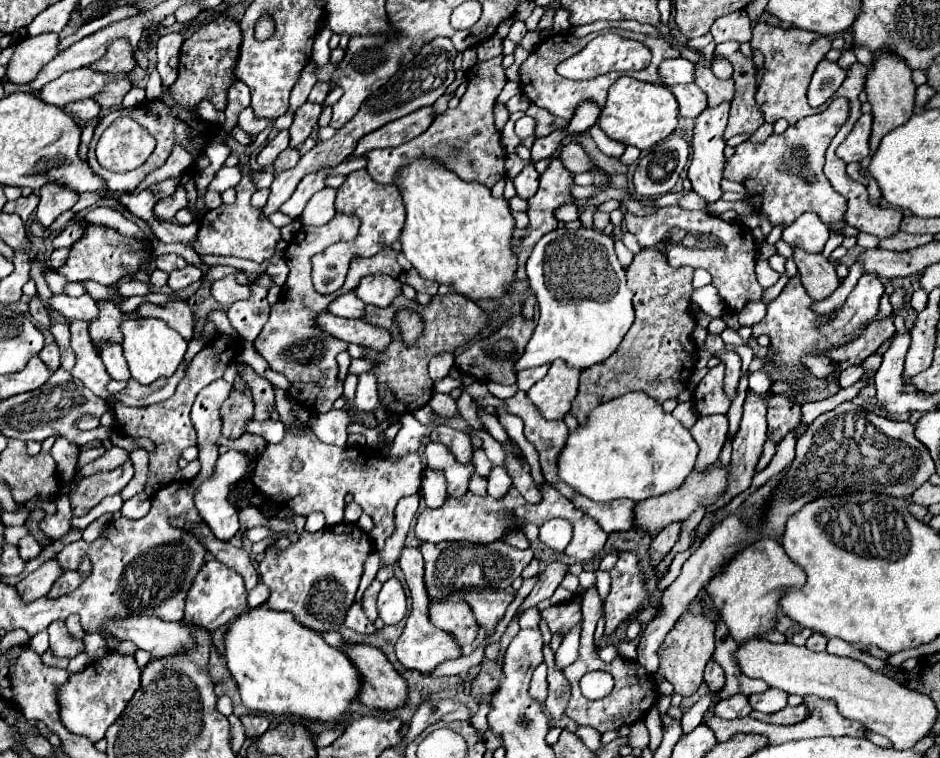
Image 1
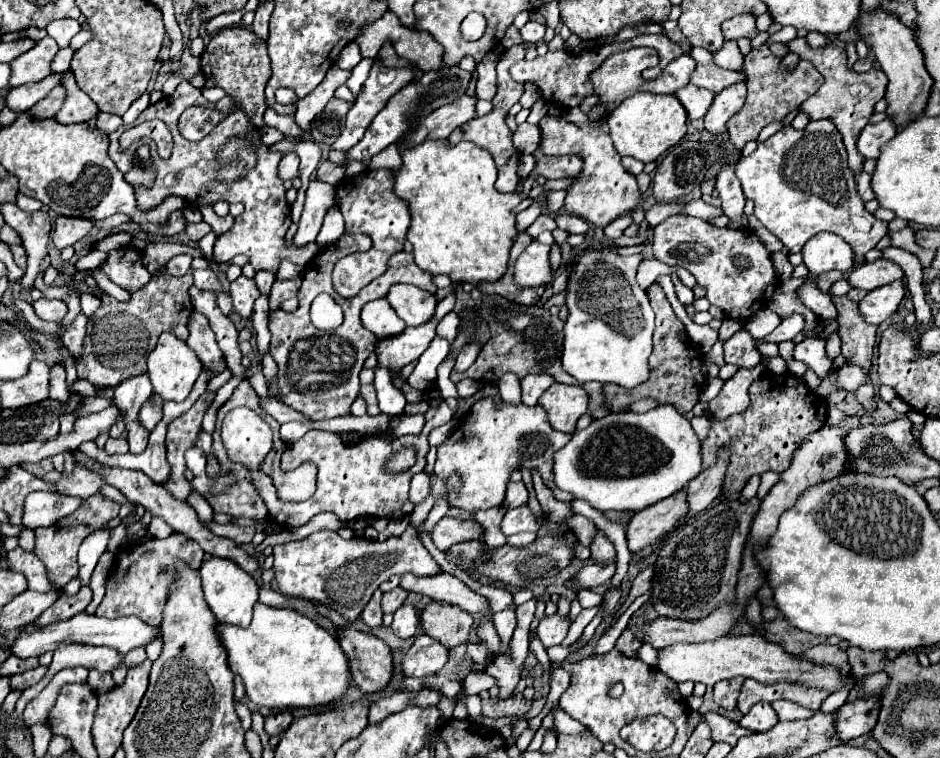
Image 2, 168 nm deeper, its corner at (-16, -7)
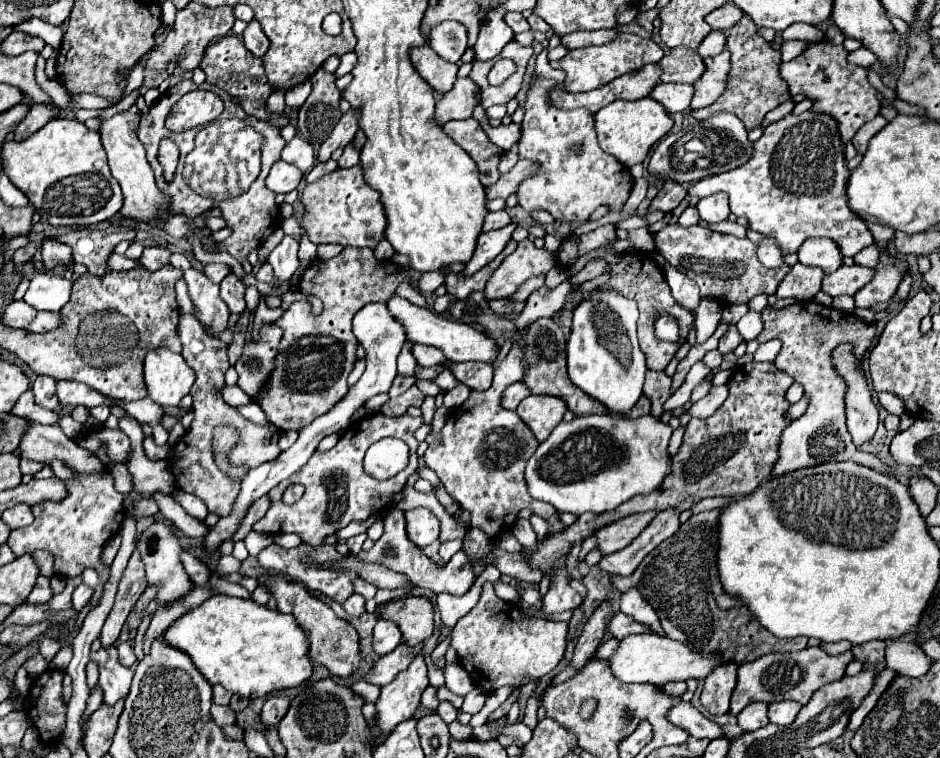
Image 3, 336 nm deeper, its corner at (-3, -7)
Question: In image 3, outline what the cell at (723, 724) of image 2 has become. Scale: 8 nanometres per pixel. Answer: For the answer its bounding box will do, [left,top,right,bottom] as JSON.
[669,702,725,738]

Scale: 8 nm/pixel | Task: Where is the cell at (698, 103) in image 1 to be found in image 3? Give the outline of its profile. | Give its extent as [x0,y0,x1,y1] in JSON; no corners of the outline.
[651,84,695,112]

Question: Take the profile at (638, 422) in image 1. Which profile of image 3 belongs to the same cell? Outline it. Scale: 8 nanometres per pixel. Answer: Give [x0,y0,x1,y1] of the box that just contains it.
[525,414,673,514]

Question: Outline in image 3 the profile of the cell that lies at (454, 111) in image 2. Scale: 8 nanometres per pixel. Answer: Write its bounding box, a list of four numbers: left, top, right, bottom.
[435,78,479,126]

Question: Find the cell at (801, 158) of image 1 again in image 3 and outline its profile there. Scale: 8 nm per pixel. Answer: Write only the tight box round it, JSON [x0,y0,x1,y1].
[689,110,873,256]

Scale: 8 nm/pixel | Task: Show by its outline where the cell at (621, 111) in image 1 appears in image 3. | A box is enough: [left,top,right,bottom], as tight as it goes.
[595,96,673,168]

